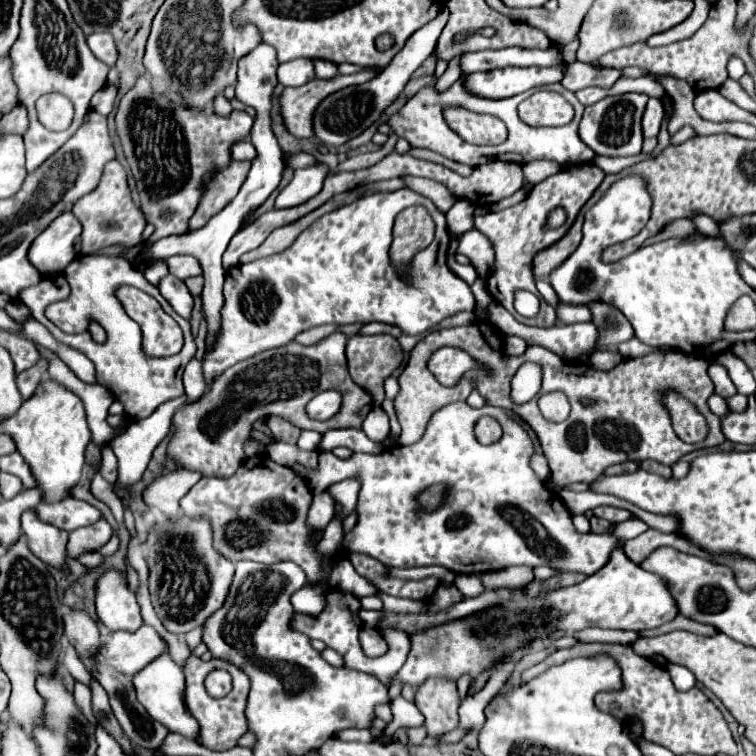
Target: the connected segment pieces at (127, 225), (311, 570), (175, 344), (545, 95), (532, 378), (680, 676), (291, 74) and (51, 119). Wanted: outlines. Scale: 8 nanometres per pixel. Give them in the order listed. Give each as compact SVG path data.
M112 160L104 166L98 186L90 194L80 198L74 204L72 212L84 228L82 230L82 254L92 254L94 250L110 246L110 244L122 244L126 248L132 248L142 242L140 234L146 226L146 220L144 220L144 214L132 202L130 188L126 182L126 172L124 172L122 164L118 164L116 160Z
M254 458L242 464L230 478L202 478L194 484L194 488L180 500L180 508L188 518L206 518L212 524L214 548L224 558L238 560L254 560L262 564L274 562L296 562L308 576L308 582L320 580L320 556L314 546L306 546L306 512L312 502L312 494L304 482L298 478L288 466L280 466L270 462L268 458Z
M120 288L116 292L126 314L142 328L142 348L146 356L172 356L182 348L182 330L162 306L136 288Z
M550 90L534 92L520 104L518 112L530 126L562 126L574 118L574 108L558 92Z
M524 362L516 372L516 376L512 378L510 398L514 404L526 404L540 392L540 386L542 386L540 366L532 362Z
M668 664L668 674L674 682L674 686L678 690L690 690L694 684L696 684L696 678L694 674L686 668L686 666L680 666L680 664Z
M292 60L278 66L278 82L284 86L302 86L312 78L312 60Z
M48 94L48 102L38 102L38 114L40 114L40 122L46 128L52 128L54 132L58 132L58 130L66 130L70 126L74 108L66 96Z

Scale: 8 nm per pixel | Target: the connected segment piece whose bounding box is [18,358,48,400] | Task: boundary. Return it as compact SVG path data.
M40 358L38 364L34 364L32 368L18 374L18 392L20 392L22 400L28 400L36 392L38 384L42 380L42 375L46 373L47 369L48 361Z

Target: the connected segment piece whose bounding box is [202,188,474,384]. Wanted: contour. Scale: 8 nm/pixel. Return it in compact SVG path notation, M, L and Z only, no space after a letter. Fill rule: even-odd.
M402 188L396 192L368 194L344 208L338 208L336 212L328 212L320 216L320 220L314 220L304 232L300 232L300 238L296 238L294 244L288 246L288 250L278 252L278 256L268 256L256 262L238 264L230 268L224 280L224 308L220 310L222 314L220 340L216 340L216 348L212 348L212 352L204 354L202 370L204 370L206 384L212 384L212 380L232 364L238 364L258 352L284 346L290 340L294 340L298 332L304 332L314 326L384 322L384 324L398 326L404 334L424 334L436 324L440 324L440 320L464 310L472 310L474 296L470 286L446 266L448 242L450 238L448 238L444 214L438 212L432 200L408 188ZM408 206L424 206L432 214L436 222L436 236L434 242L414 256L402 278L390 266L388 248L392 240L394 218L400 210Z

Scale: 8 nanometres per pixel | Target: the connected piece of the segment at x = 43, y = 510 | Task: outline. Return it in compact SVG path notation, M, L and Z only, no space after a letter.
M66 498L54 504L38 504L36 516L46 524L52 524L60 530L72 532L82 526L90 526L102 518L102 512L84 500Z

